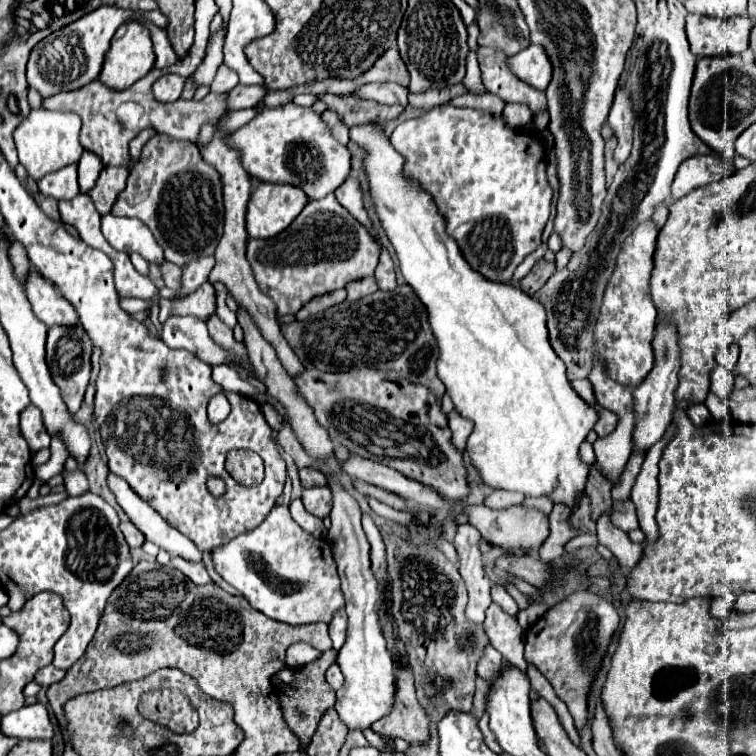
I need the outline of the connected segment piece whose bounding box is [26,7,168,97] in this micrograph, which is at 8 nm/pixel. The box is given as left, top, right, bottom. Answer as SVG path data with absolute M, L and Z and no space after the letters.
M100 7L100 9L84 15L82 19L54 31L52 35L42 39L32 49L28 65L26 65L28 85L34 87L42 97L56 95L56 93L62 93L62 91L74 91L74 89L80 89L80 87L88 85L102 71L102 63L104 63L104 57L110 49L112 35L116 33L116 29L124 21L130 21L134 15L148 17L160 29L168 27L168 19L160 11L140 13L140 11L116 11L116 7Z

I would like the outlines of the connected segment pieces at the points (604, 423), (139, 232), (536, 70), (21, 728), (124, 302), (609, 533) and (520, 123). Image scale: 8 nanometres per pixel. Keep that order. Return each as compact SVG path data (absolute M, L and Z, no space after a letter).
M600 409L600 419L598 419L598 437L600 435L610 435L616 429L618 423L618 415L608 411L608 409Z
M104 215L102 233L116 251L124 251L124 253L136 251L150 263L164 261L158 243L152 239L152 233L148 231L148 227L144 227L144 223L140 223L140 219Z
M530 43L524 51L510 57L510 67L520 79L526 79L538 91L546 91L552 79L552 63L548 55L544 47L538 47L534 43Z
M42 703L24 705L2 717L2 731L16 739L52 739L54 725Z
M121 298L119 304L128 313L134 313L135 309L148 309L152 307L154 302L151 299Z
M604 511L598 517L596 527L598 527L598 541L600 541L600 545L606 545L614 553L616 561L620 563L620 567L632 569L638 563L640 555L642 555L642 545L632 543L622 529L612 525L610 511Z
M508 103L502 111L502 117L508 127L524 127L532 119L532 111L524 103Z

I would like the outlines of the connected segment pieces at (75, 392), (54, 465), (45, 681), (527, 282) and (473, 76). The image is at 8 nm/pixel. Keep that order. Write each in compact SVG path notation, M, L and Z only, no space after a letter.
M76 323L76 325L52 325L48 329L48 341L46 341L46 361L52 371L54 383L60 387L64 401L68 403L68 409L76 413L84 401L86 387L90 385L90 373L92 373L92 341L86 333L86 329Z
M58 435L52 437L50 451L52 451L52 455L50 455L48 463L44 463L42 467L36 467L36 477L42 481L50 481L52 477L62 475L64 463L68 459L68 451L64 451L64 441Z
M46 665L46 667L42 667L38 673L36 673L36 683L40 683L42 687L48 687L48 685L52 685L52 683L56 683L56 681L62 681L64 679L64 675L66 675L66 669L58 669L58 667L54 667L54 665Z
M540 259L532 271L520 281L520 289L524 289L524 293L528 295L534 295L546 281L548 277L556 271L556 263L554 261L546 261L546 259Z
M470 51L466 55L466 77L464 85L468 87L470 93L484 93L484 85L480 85L480 67L476 63L476 55Z

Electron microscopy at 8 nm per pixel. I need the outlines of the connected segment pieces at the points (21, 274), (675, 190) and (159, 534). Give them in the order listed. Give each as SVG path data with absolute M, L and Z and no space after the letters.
M16 241L10 245L10 259L12 259L12 265L14 265L14 271L16 271L18 279L24 283L24 279L28 275L28 269L30 269L30 263L28 263L24 247Z
M696 155L680 165L676 179L672 183L672 197L680 199L696 187L704 187L712 181L718 181L718 157L714 155Z
M108 475L108 487L116 495L116 501L126 511L130 521L146 535L148 541L156 543L160 549L168 551L170 555L184 557L188 561L200 561L202 553L198 547L180 531L170 527L144 499L140 499L124 479L116 475Z

